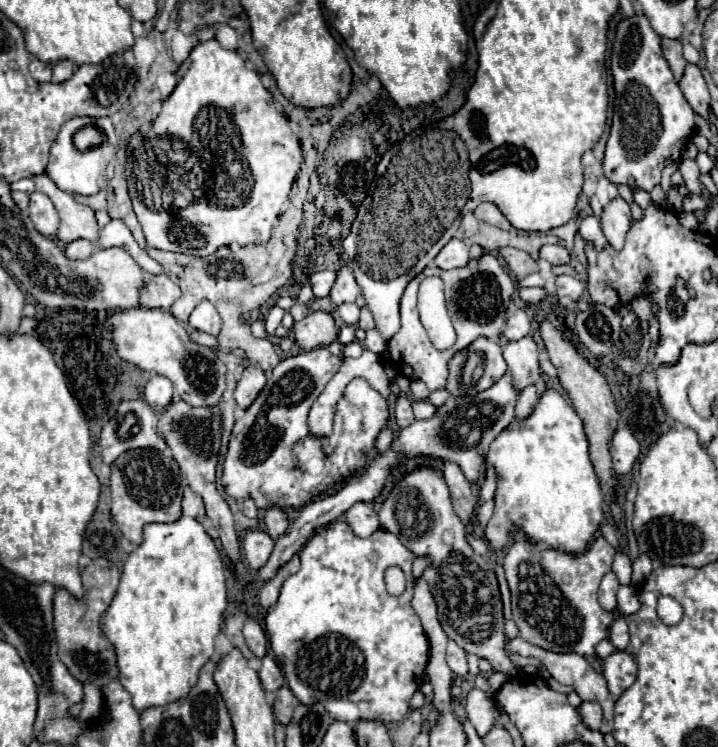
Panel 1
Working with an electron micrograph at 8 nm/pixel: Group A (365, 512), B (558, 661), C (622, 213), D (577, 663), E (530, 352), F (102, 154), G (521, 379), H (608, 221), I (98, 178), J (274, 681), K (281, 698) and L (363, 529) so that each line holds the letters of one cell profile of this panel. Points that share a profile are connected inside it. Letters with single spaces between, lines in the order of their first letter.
A L
B D
C H
E G
F I
J
K

